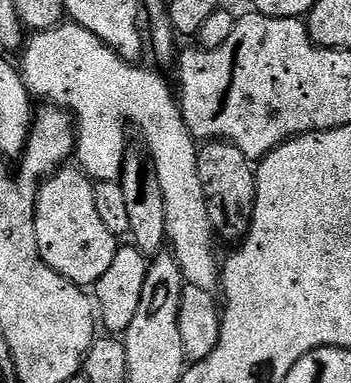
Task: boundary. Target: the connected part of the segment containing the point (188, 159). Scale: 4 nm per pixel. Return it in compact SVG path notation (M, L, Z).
M63 22L54 28L33 33L25 41L21 56L22 81L31 97L38 99L39 96L42 102L49 102L70 113L76 125L76 160L91 181L118 180L121 177L122 163L128 147L126 123L135 124L146 135L145 147L158 171L160 190L164 190L166 238L182 271L182 279L186 284L200 286L200 290L217 293L220 288L220 260L219 257L214 257L215 232L208 218L208 207L205 206L204 192L197 173L200 148L190 134L171 85L170 88L166 85L164 77L118 56L96 34L73 22Z

